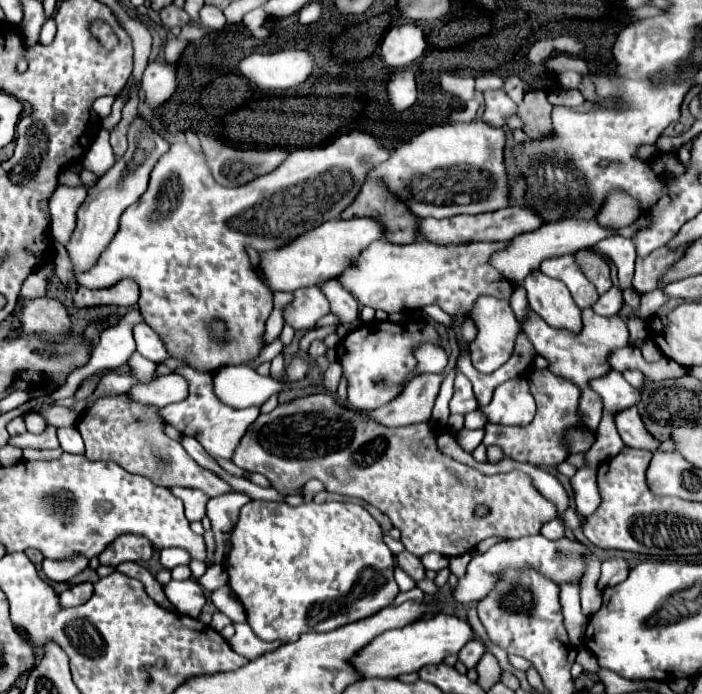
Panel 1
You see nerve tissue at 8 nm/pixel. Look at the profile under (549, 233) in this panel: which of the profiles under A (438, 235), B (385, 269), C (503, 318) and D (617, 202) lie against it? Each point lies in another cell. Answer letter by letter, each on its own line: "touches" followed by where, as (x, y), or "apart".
A: touches (525, 231)
B: touches (496, 268)
C: apart
D: touches (604, 226)

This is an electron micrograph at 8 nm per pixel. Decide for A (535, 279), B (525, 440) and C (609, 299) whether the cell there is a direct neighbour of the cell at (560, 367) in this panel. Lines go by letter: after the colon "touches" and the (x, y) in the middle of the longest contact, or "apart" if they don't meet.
A: touches (559, 327)
B: touches (575, 388)
C: touches (602, 314)

